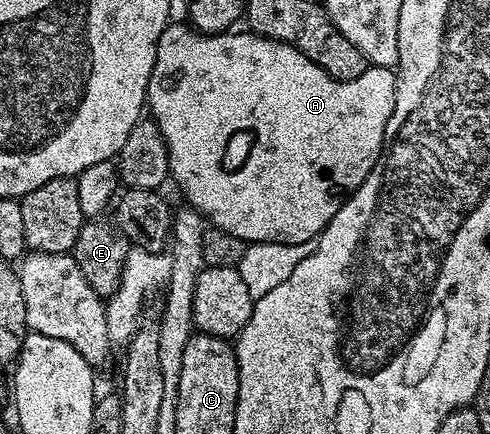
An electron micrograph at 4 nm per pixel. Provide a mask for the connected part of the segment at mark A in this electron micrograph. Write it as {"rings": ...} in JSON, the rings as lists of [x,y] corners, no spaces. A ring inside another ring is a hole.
{"rings":[[[189,23],[167,24],[160,34],[156,46],[156,62],[152,66],[152,74],[148,78],[146,87],[146,108],[149,119],[153,120],[166,143],[166,153],[170,159],[170,176],[178,183],[180,191],[186,195],[185,203],[195,208],[203,218],[213,227],[224,230],[228,234],[236,234],[236,238],[246,241],[247,245],[254,243],[302,243],[318,237],[332,222],[336,210],[344,206],[344,202],[355,190],[362,185],[364,178],[376,166],[376,162],[382,157],[382,143],[384,142],[384,130],[388,126],[388,118],[392,114],[394,105],[394,82],[396,72],[394,68],[375,68],[368,66],[360,78],[351,80],[333,80],[316,62],[312,62],[300,50],[296,50],[290,44],[279,40],[269,40],[267,36],[256,36],[249,30],[227,30],[217,34],[207,34],[195,30]],[[241,132],[250,132],[250,153],[246,161],[239,168],[229,172],[222,165],[222,159],[230,148],[230,139]]]}

